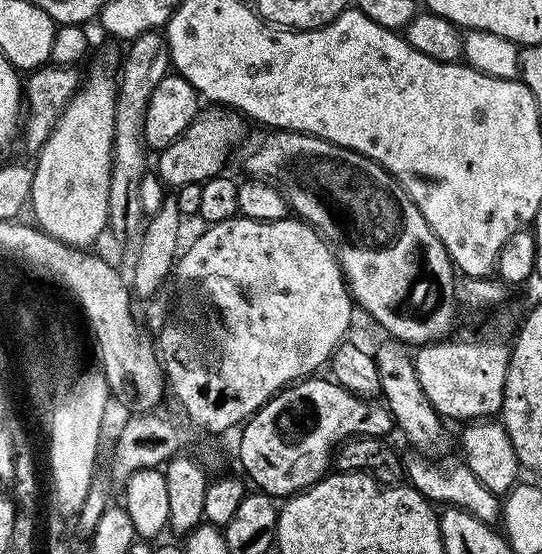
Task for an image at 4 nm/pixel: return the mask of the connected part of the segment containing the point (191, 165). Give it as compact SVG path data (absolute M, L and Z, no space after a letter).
M208 108L200 112L185 131L177 136L164 150L159 151L160 163L154 166L155 173L168 188L179 188L186 184L201 184L215 178L228 162L228 145L244 134L245 119L227 108Z

